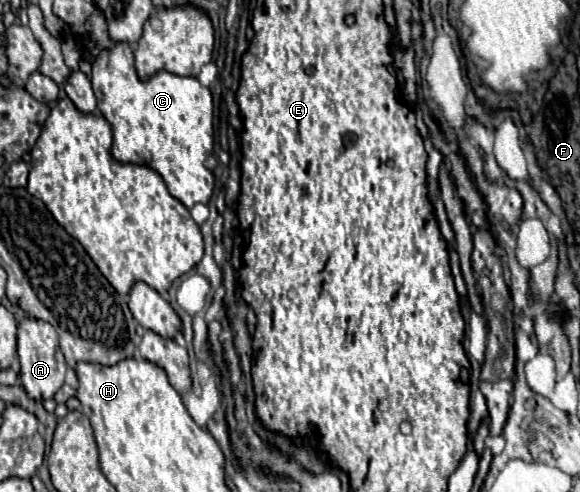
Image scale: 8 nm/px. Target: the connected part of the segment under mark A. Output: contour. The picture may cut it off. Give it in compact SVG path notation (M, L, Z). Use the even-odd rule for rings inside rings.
M24 318L18 324L18 362L20 362L20 374L18 374L20 382L32 400L38 402L50 400L62 388L66 376L66 362L58 346L56 330L50 324L32 318Z

